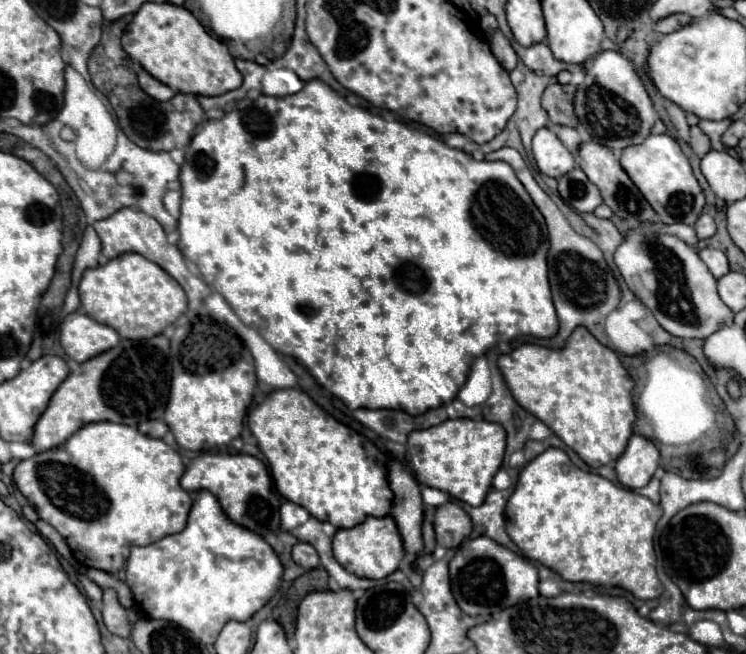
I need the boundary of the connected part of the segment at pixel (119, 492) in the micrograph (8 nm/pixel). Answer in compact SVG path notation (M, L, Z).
M99 421L81 427L61 447L37 453L35 457L21 461L13 471L13 481L17 479L19 491L35 505L39 517L51 523L65 537L73 557L81 565L107 573L113 571L113 575L117 575L125 565L133 545L149 545L163 539L163 535L183 531L193 501L191 495L179 485L181 475L181 455L161 439L147 437L129 425Z

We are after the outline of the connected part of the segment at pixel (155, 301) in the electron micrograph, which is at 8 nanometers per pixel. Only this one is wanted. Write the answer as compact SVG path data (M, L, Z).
M123 253L123 255L107 261L101 267L87 269L83 273L83 279L79 285L79 297L81 297L81 307L85 309L87 315L91 315L95 321L119 331L119 335L123 339L133 339L133 341L149 339L149 337L163 333L167 325L175 323L187 311L187 295L181 289L181 285L171 275L167 275L159 265L147 261L139 253Z

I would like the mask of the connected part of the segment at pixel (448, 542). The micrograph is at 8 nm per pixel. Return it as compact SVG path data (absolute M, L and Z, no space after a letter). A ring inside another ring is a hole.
M445 503L437 507L435 513L435 533L437 545L447 549L457 549L459 543L473 531L471 517L455 503Z

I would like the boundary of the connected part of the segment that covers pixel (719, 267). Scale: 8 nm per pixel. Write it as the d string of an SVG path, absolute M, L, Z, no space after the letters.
M705 247L699 251L699 257L703 259L703 263L709 267L709 271L719 279L723 277L725 273L729 273L729 261L727 261L727 255L719 249L711 249L711 247Z

